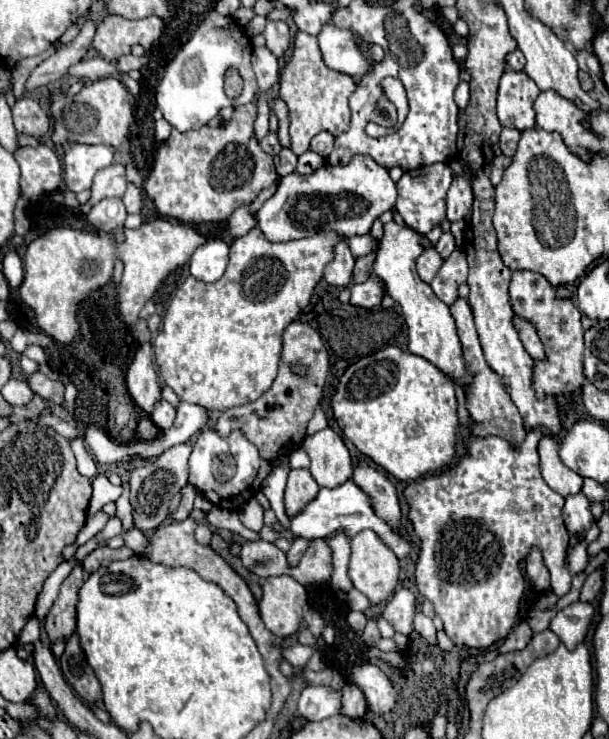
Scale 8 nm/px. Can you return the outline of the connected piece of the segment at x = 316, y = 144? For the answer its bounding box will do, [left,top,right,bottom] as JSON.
[310,131,334,157]

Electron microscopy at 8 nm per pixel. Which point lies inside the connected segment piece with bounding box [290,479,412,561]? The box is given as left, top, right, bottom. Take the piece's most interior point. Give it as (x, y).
(346, 509)

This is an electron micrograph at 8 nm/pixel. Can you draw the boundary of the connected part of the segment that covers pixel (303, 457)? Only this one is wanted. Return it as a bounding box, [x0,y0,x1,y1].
[290,449,310,469]

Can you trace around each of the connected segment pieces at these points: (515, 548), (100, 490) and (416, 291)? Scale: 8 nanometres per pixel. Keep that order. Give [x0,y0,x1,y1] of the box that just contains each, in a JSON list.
[[404,429,572,649],[87,473,122,517],[372,223,470,385]]

